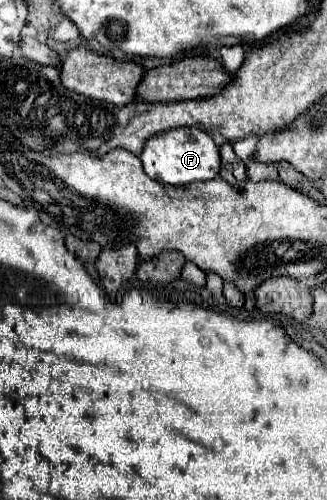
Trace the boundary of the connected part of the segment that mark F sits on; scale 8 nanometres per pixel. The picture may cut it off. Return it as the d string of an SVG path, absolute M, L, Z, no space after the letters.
M199 127L167 129L153 135L143 147L141 161L143 161L145 173L151 179L167 185L189 185L193 181L211 181L219 175L219 167L221 167L219 147Z

